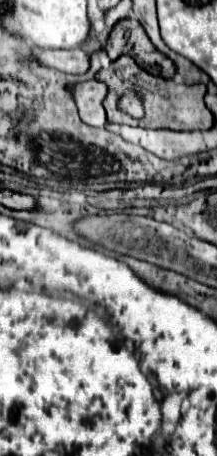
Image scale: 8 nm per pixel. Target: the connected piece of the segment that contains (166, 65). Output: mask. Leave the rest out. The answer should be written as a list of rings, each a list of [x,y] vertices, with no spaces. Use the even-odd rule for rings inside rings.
[[[135,19],[117,21],[103,49],[109,55],[109,59],[131,55],[135,63],[151,75],[157,75],[163,79],[171,79],[175,75],[173,61],[163,57],[163,53],[159,53],[151,45],[147,33],[143,33],[143,27]]]

